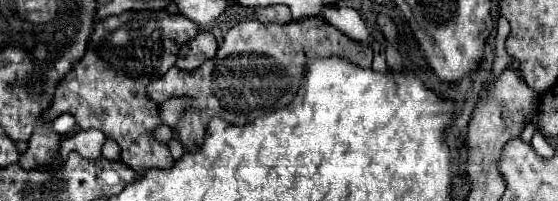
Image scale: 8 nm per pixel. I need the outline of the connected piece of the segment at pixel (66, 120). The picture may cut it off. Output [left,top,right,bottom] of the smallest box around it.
[53,115,75,135]

